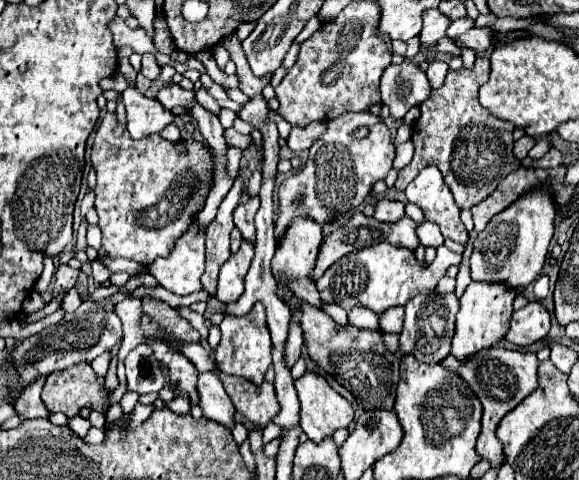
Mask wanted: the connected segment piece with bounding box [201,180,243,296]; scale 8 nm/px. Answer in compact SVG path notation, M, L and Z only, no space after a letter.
M235 180L233 188L229 190L227 198L221 202L217 218L209 224L205 232L205 252L207 252L207 262L205 262L205 272L203 272L203 290L209 296L215 296L215 286L217 286L217 274L221 264L231 256L229 254L229 234L235 228L233 226L233 210L239 204L239 196L243 192L243 182Z

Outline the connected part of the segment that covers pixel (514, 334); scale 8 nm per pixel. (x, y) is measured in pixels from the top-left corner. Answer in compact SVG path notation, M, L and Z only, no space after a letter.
M529 302L525 308L515 310L509 332L505 338L515 346L531 346L549 334L549 312L541 302Z

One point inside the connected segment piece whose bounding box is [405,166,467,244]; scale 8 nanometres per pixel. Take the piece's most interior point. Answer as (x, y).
(428, 191)

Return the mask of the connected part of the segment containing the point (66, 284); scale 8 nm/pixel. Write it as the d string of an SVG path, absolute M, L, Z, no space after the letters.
M61 264L57 268L57 272L55 272L55 286L53 286L55 296L61 290L71 290L75 286L75 282L77 282L77 276L79 276L79 270L75 270L75 268L67 266L67 264Z

